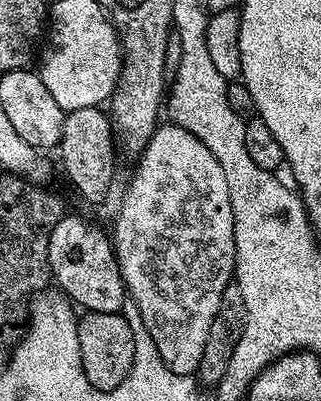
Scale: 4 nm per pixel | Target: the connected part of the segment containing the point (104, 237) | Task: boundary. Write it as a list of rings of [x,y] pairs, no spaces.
[[[62,216],[55,230],[51,230],[49,271],[56,287],[64,292],[78,309],[111,314],[121,311],[127,299],[127,289],[119,270],[112,239],[104,227],[98,227],[81,216]]]

